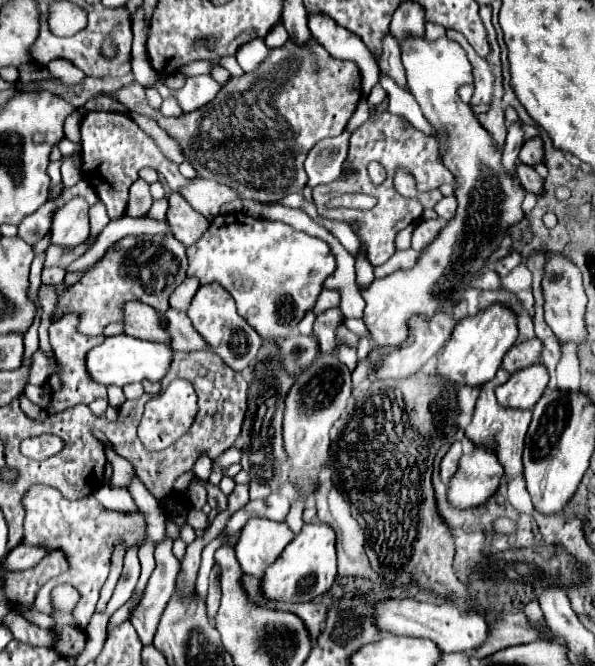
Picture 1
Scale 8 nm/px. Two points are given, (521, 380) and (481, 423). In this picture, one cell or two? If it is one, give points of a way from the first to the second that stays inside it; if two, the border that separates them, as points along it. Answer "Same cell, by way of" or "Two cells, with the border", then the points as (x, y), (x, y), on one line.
Two cells, with the border (511, 374), (508, 381), (495, 390), (497, 402), (504, 407), (531, 410)

